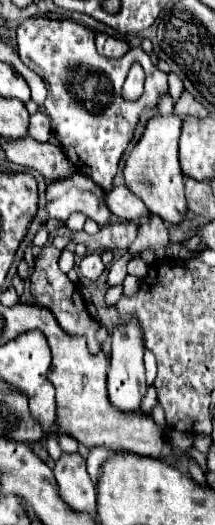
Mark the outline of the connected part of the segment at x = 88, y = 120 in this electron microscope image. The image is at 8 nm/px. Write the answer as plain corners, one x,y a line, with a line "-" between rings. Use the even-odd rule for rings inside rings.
28,18
16,28
18,54
46,84
48,96
44,110
50,116
50,128
62,150
78,172
90,176
105,192
113,188
118,162
134,138
140,112
150,104
156,108
160,96
168,92
168,74
158,70
142,48
132,48
122,58
98,54
94,32
68,18
-
138,62
146,74
144,94
136,102
122,98
122,84
130,66

